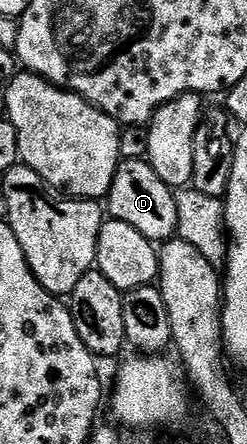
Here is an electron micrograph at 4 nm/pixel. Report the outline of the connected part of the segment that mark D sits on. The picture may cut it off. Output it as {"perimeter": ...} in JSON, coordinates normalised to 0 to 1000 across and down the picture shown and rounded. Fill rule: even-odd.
{"perimeter":[[[518,356],[486,363],[466,383],[457,414],[425,448],[425,473],[462,498],[522,505],[522,514],[555,514],[555,523],[607,545],[656,550],[713,534],[725,516],[709,441],[713,430],[676,419],[636,387],[619,387],[591,360]]]}

